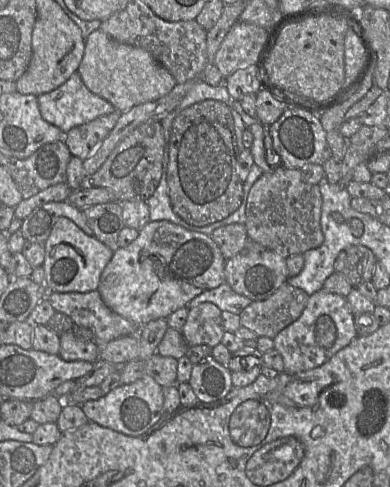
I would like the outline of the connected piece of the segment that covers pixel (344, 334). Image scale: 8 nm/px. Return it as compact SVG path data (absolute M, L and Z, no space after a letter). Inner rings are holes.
M320 289L309 296L300 317L273 339L283 358L284 372L300 373L319 367L358 336L346 297Z

